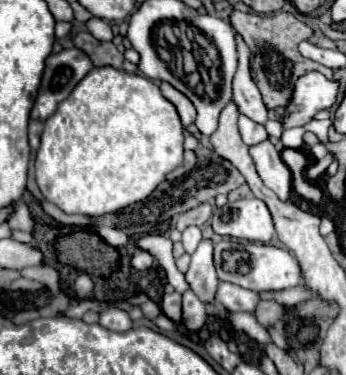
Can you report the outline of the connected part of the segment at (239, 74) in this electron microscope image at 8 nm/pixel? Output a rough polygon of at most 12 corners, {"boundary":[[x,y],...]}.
{"boundary":[[236,35],[240,63],[232,83],[234,103],[252,121],[268,111],[250,77],[250,49]]}

